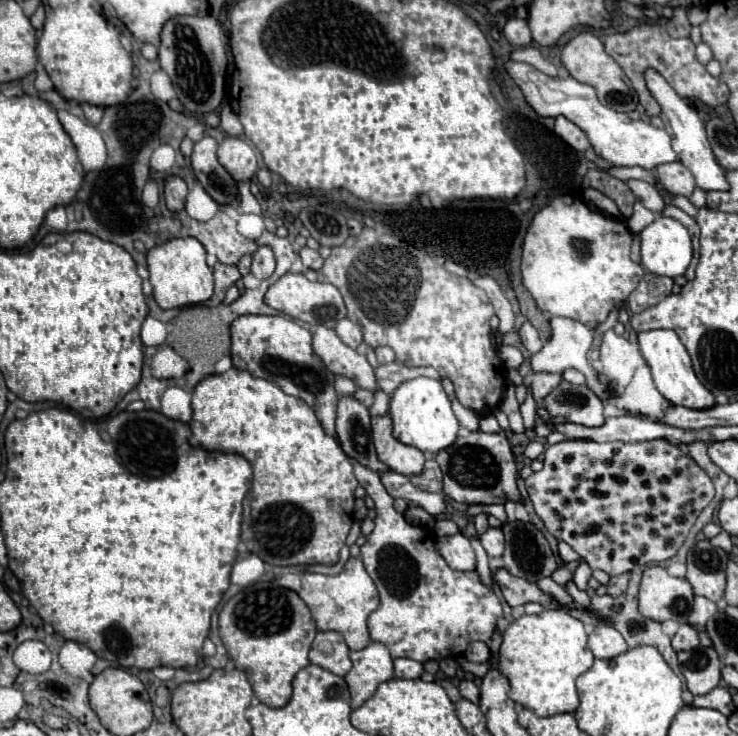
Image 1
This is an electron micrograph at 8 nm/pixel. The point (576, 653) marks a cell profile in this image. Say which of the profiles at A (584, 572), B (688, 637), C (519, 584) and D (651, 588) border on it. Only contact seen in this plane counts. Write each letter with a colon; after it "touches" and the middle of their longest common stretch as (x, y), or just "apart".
A: apart
B: apart
C: touches (555, 608)
D: apart

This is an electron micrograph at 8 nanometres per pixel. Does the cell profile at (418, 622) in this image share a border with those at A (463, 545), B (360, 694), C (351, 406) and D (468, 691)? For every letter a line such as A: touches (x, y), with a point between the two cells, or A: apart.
A: touches (446, 562)
B: touches (385, 646)
C: touches (364, 466)
D: apart

